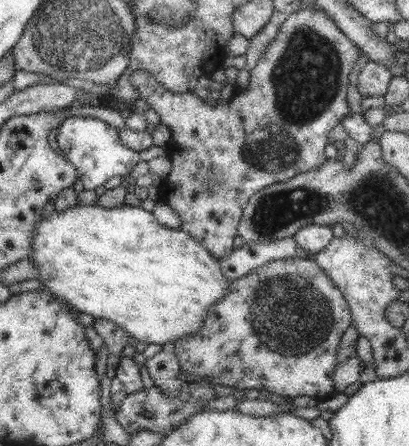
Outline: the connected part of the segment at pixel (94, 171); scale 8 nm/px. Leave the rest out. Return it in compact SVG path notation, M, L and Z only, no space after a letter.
M94 117L66 118L58 128L57 140L67 161L75 167L78 180L83 182L84 189L78 192L79 206L97 204L98 196L95 188L103 186L111 178L130 176L134 167L140 162L139 153L122 144L118 128L113 128Z

